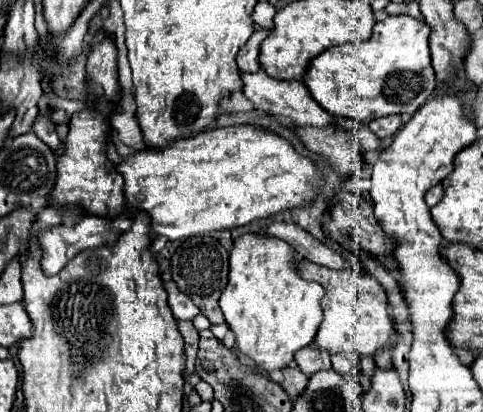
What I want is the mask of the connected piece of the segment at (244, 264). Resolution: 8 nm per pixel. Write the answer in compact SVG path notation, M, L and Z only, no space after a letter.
M244 233L234 241L230 251L230 275L228 285L220 297L220 309L226 317L228 327L236 333L236 349L256 361L264 371L282 369L292 365L294 353L306 345L310 345L316 337L316 331L322 323L322 295L324 287L314 281L304 281L300 277L298 259L290 243L282 239L268 237L264 233Z

